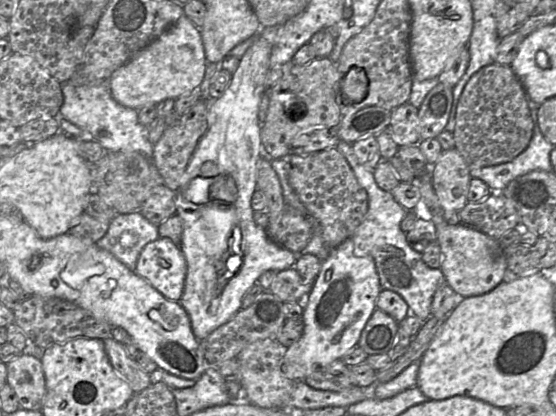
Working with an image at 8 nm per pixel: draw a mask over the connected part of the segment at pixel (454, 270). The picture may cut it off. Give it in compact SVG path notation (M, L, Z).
M430 173L419 179L414 179L412 183L417 184L421 196L431 211L431 220L436 228L436 241L441 249L440 270L451 289L466 298L483 295L499 285L504 279L507 268L503 248L499 241L462 223L448 224L443 218L444 210L441 208L434 191Z

